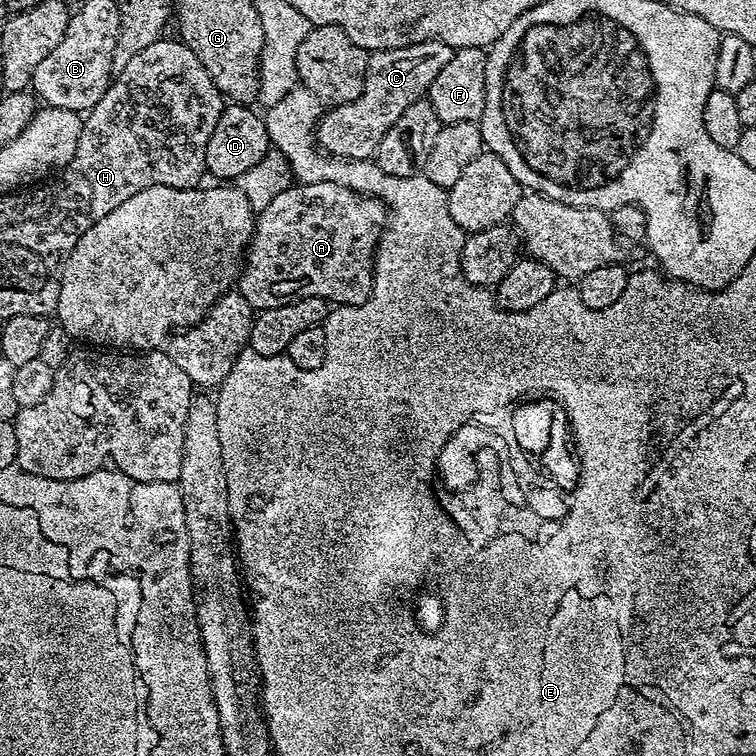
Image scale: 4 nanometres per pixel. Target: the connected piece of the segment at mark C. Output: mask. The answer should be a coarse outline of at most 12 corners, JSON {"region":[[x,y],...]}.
{"region":[[381,48],[352,104],[329,107],[321,149],[375,157],[386,130],[425,99],[453,48]]}

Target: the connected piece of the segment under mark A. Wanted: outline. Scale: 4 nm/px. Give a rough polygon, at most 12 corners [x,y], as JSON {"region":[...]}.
{"region":[[293,183],[259,209],[253,310],[366,302],[386,206]]}

